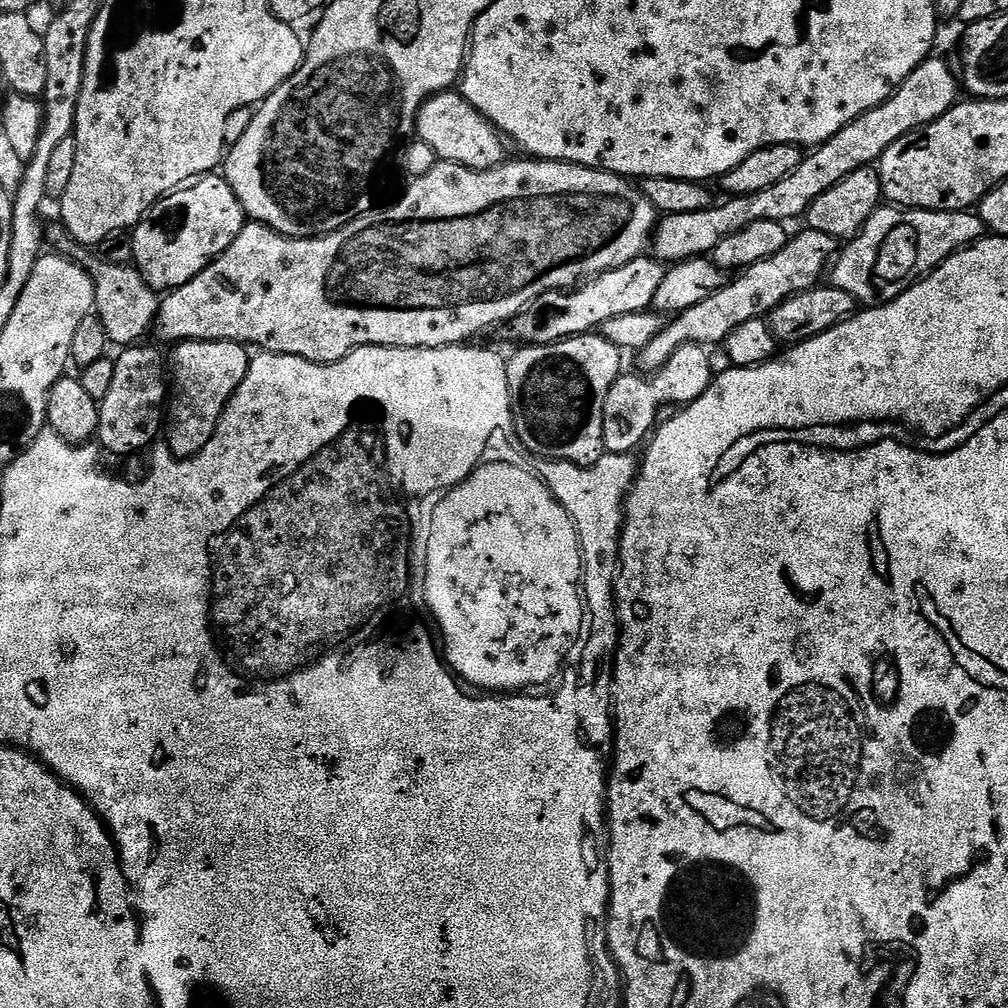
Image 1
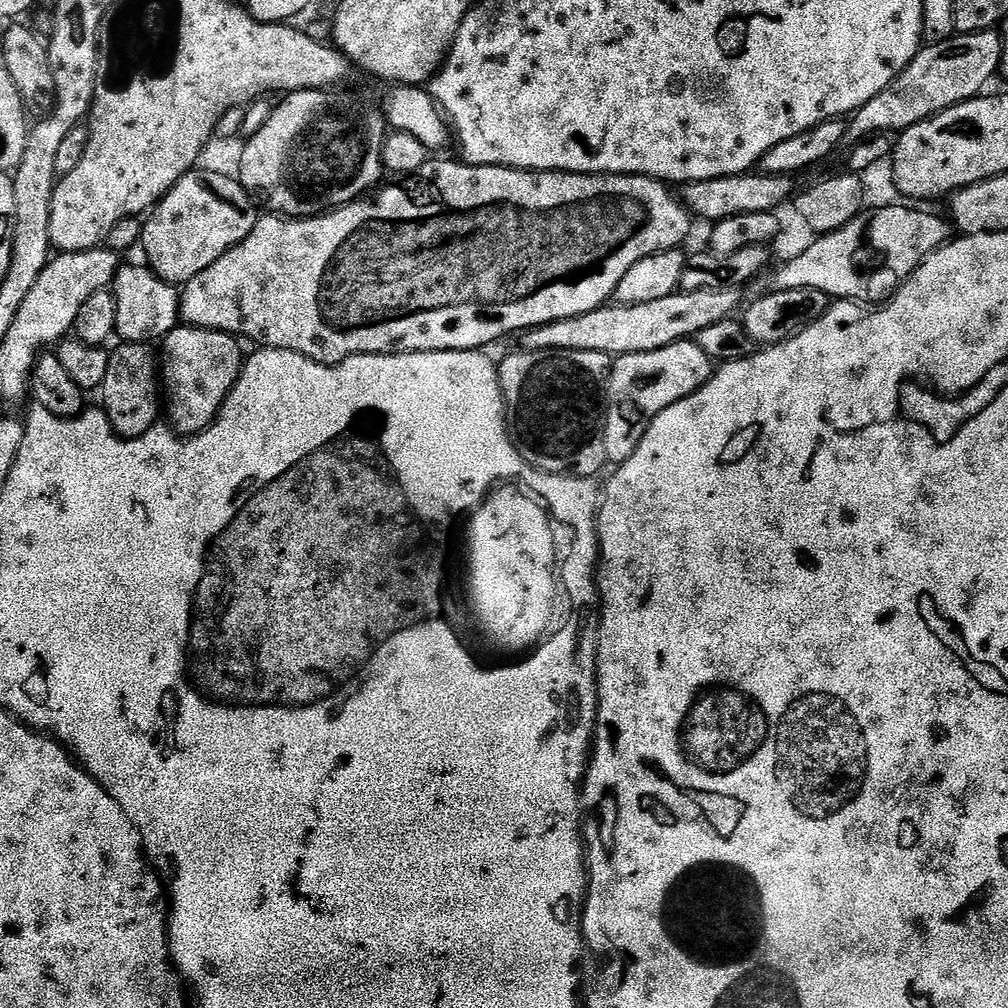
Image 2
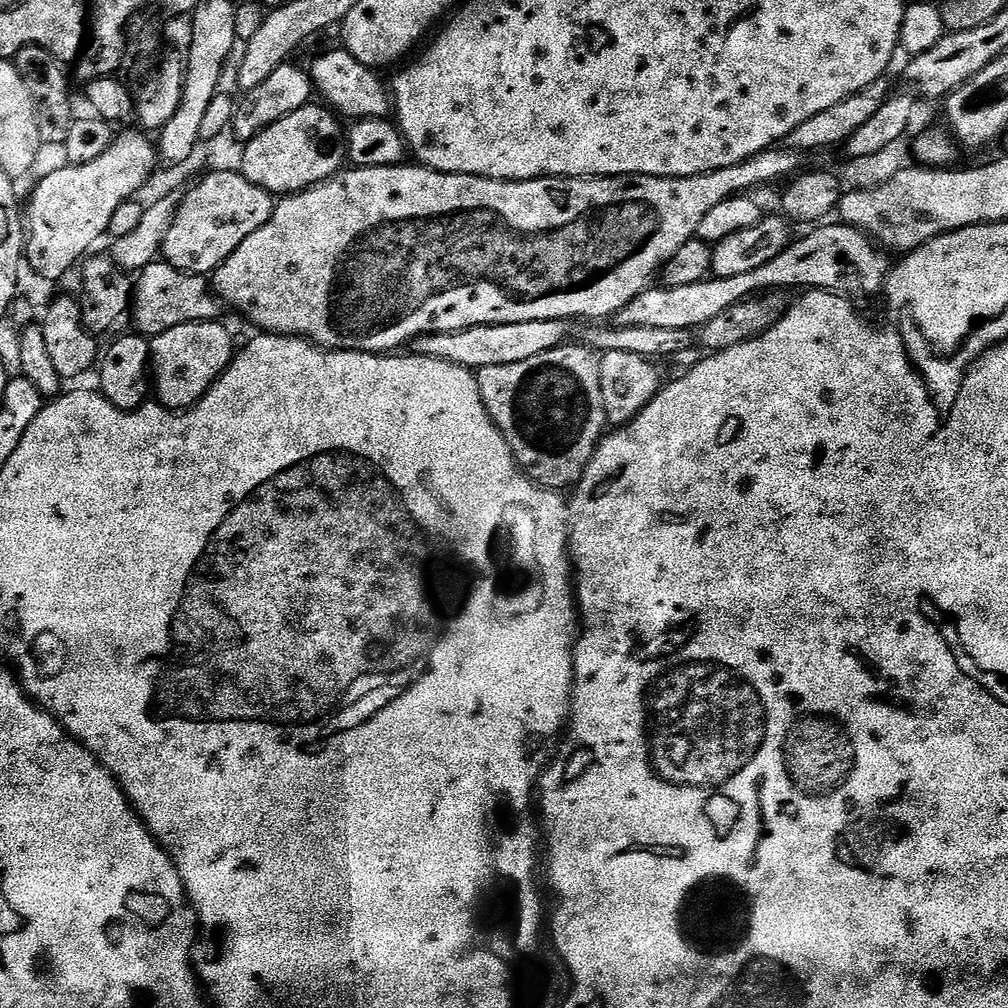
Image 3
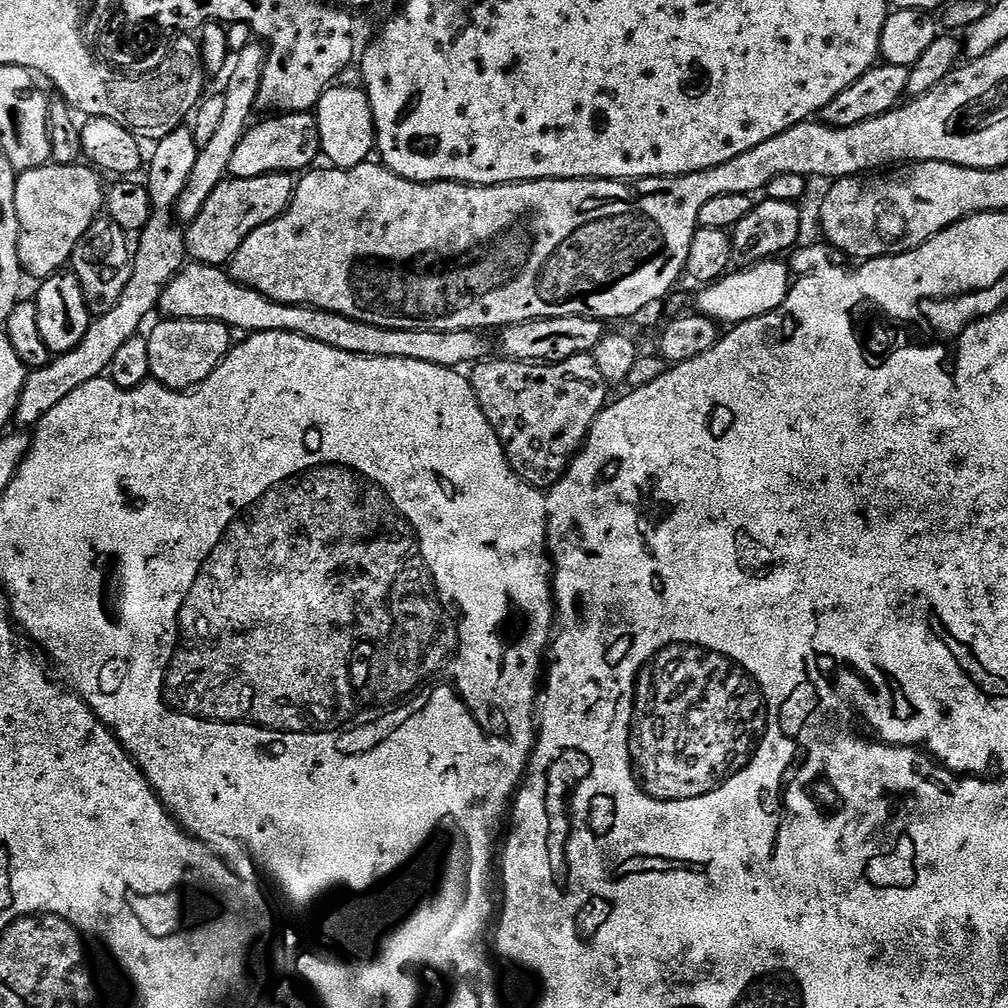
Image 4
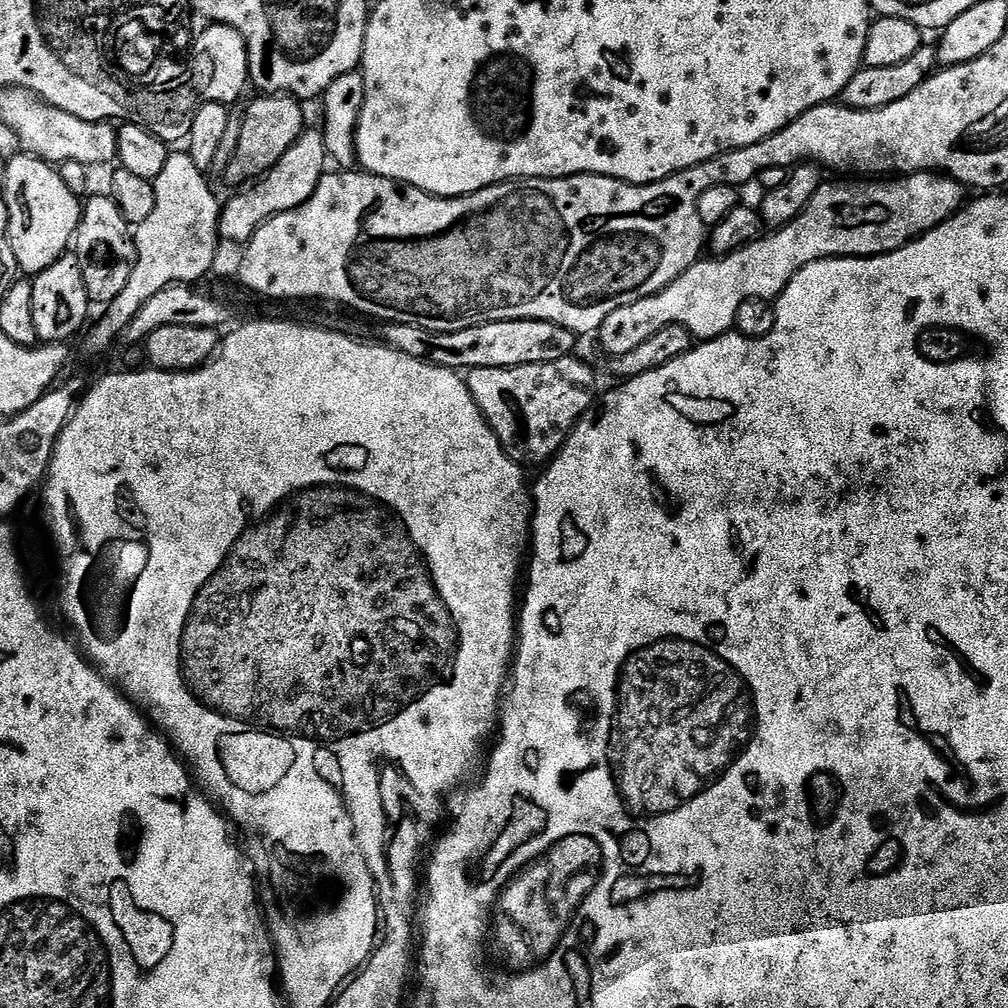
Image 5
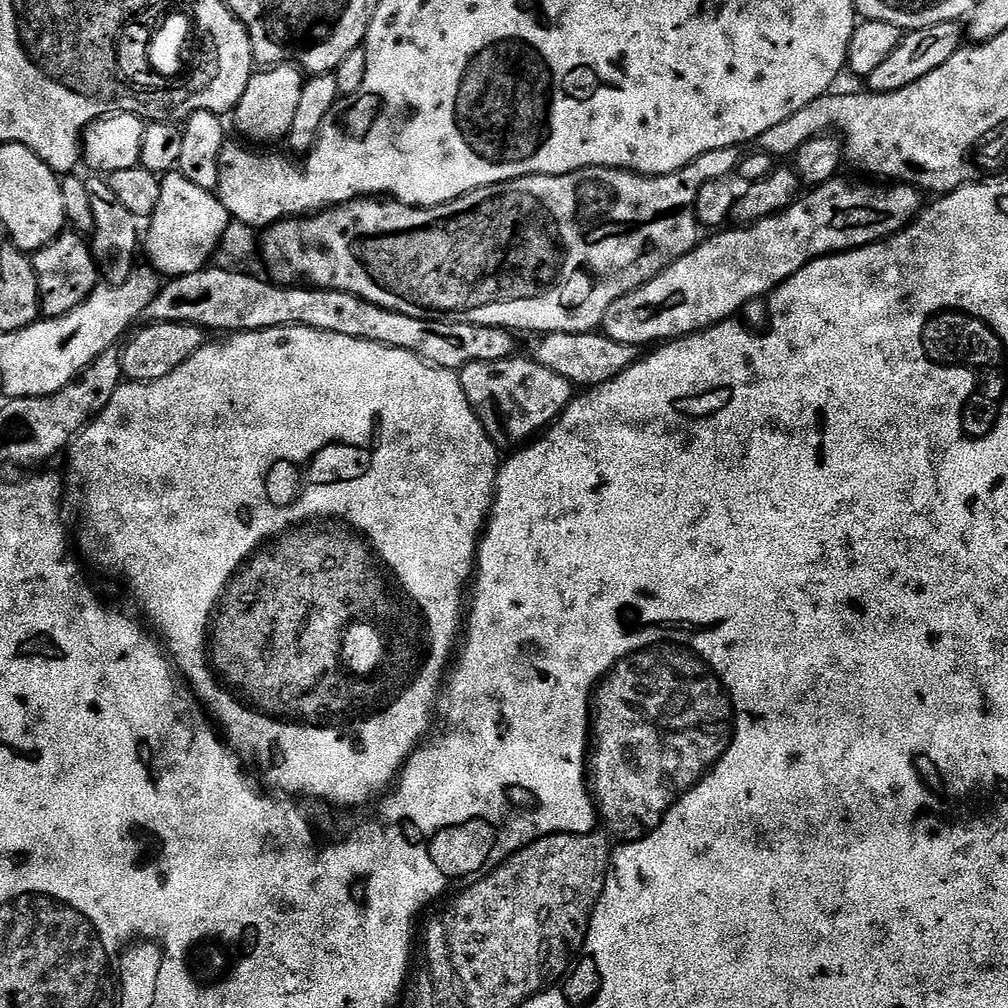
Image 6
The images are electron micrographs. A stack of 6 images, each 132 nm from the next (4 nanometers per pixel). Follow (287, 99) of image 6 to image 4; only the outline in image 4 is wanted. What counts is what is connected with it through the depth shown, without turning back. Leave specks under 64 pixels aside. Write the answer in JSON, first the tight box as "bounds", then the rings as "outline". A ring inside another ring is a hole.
{"bounds":[228,112,321,178],"outline":[[[306,112],[276,114],[271,118],[264,118],[261,124],[253,123],[244,133],[242,142],[238,142],[238,150],[234,150],[234,158],[230,158],[228,176],[258,178],[271,172],[300,174],[311,169],[321,156],[320,134],[315,115]]]}

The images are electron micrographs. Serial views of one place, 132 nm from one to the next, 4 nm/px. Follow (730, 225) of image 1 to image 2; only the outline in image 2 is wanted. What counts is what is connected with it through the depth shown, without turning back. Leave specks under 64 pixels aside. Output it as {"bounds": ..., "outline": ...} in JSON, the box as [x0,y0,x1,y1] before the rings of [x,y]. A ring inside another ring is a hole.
{"bounds":[846,30,1006,142],"outline":[[[996,30],[965,32],[921,47],[910,66],[901,70],[882,94],[874,94],[866,106],[851,113],[846,124],[847,139],[859,142],[873,134],[899,134],[942,110],[976,99],[987,89],[984,87],[991,82],[992,75],[1000,72],[1000,60],[1006,55],[998,33]]]}

